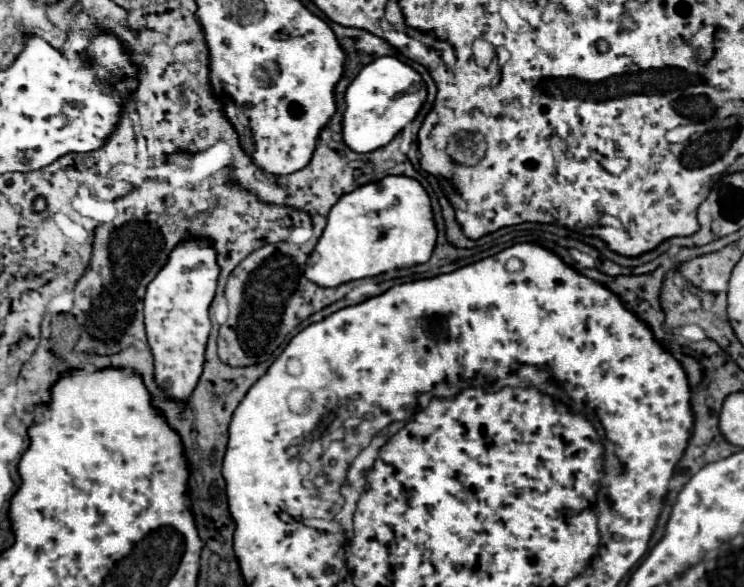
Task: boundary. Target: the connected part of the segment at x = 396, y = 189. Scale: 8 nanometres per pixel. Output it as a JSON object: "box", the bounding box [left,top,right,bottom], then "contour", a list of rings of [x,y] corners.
{"box":[305,176,437,288],"contour":[[[385,176],[385,180],[365,184],[341,196],[331,208],[327,226],[307,260],[305,276],[317,286],[333,288],[393,268],[423,264],[431,258],[435,242],[437,228],[425,188],[407,176]]]}

